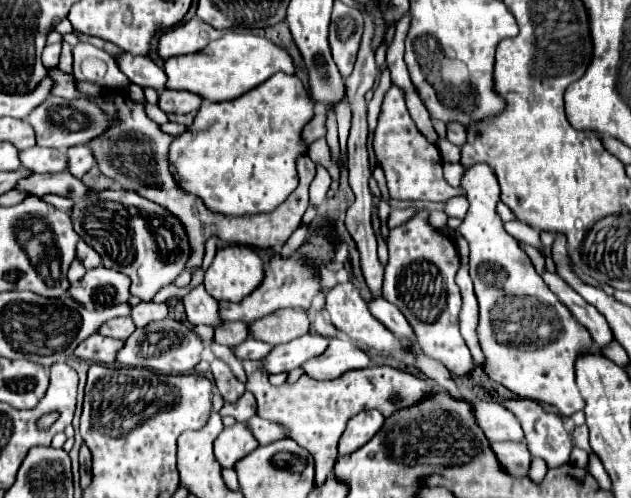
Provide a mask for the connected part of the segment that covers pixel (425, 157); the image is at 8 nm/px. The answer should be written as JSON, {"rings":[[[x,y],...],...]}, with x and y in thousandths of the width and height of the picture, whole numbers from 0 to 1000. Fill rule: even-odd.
{"rings":[[[626,171],[610,187],[610,199],[604,211],[597,259],[591,267],[591,315],[594,315],[594,327],[610,347],[613,380],[616,380],[621,400],[707,406],[715,396],[737,392],[737,384],[731,376],[718,380],[705,363],[696,299],[686,287],[680,287],[670,275],[670,267],[661,259],[658,243],[651,239],[648,223],[645,223],[642,191]]]}

